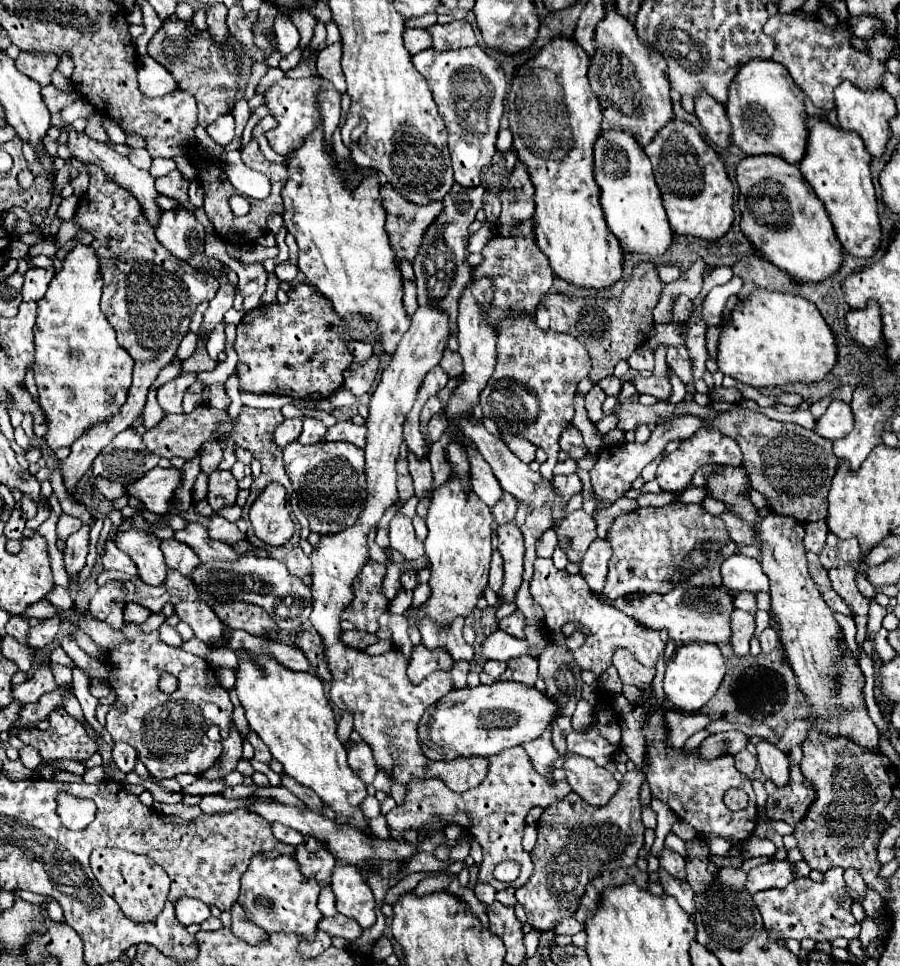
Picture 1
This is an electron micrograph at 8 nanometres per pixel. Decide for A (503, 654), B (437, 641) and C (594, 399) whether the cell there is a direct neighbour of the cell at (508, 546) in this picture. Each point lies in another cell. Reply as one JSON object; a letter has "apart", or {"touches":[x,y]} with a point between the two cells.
{"A":"apart","B":"apart","C":"apart"}

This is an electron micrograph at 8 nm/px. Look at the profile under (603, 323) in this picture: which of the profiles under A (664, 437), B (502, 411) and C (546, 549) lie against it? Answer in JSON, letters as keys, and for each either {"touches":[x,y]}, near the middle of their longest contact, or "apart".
{"A":"apart","B":{"touches":[554,331]},"C":"apart"}

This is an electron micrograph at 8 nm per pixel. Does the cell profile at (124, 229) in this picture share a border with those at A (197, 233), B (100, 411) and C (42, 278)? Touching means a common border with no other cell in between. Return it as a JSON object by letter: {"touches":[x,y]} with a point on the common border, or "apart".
{"A":{"touches":[166,248]},"B":{"touches":[116,340]},"C":"apart"}

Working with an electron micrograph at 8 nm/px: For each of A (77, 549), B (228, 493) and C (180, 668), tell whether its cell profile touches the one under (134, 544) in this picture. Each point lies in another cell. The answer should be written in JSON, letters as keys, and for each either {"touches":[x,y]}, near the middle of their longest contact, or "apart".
{"A":"apart","B":"apart","C":"apart"}

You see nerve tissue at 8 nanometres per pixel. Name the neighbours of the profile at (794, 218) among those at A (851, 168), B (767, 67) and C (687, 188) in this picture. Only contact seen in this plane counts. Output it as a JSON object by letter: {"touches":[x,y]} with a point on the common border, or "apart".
{"A":{"touches":[824,208]},"B":{"touches":[774,156]},"C":{"touches":[735,188]}}

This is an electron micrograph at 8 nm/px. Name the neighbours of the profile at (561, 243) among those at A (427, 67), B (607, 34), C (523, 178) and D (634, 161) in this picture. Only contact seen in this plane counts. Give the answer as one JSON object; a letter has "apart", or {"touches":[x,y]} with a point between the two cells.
{"A":{"touches":[507,92]},"B":{"touches":[594,94]},"C":{"touches":[532,184]},"D":{"touches":[600,197]}}

